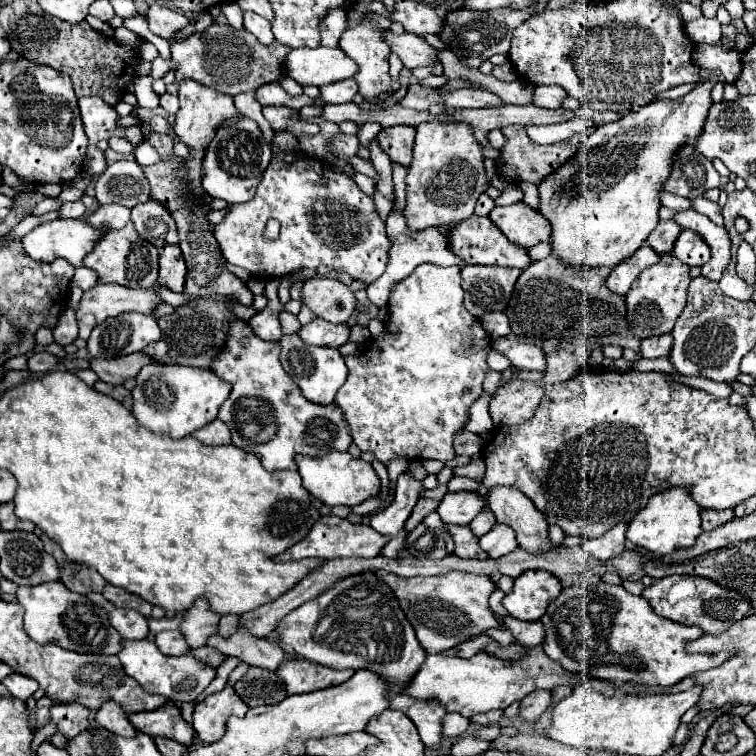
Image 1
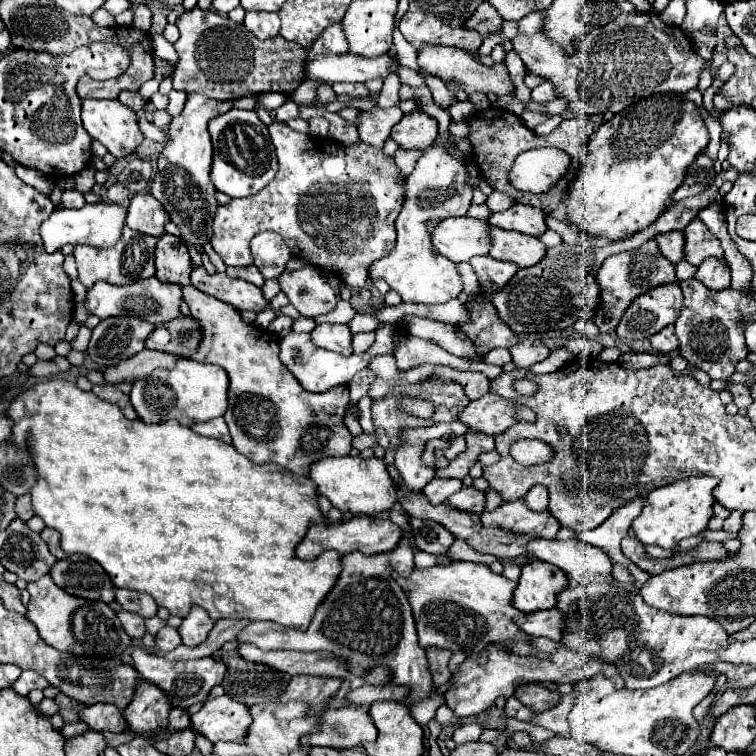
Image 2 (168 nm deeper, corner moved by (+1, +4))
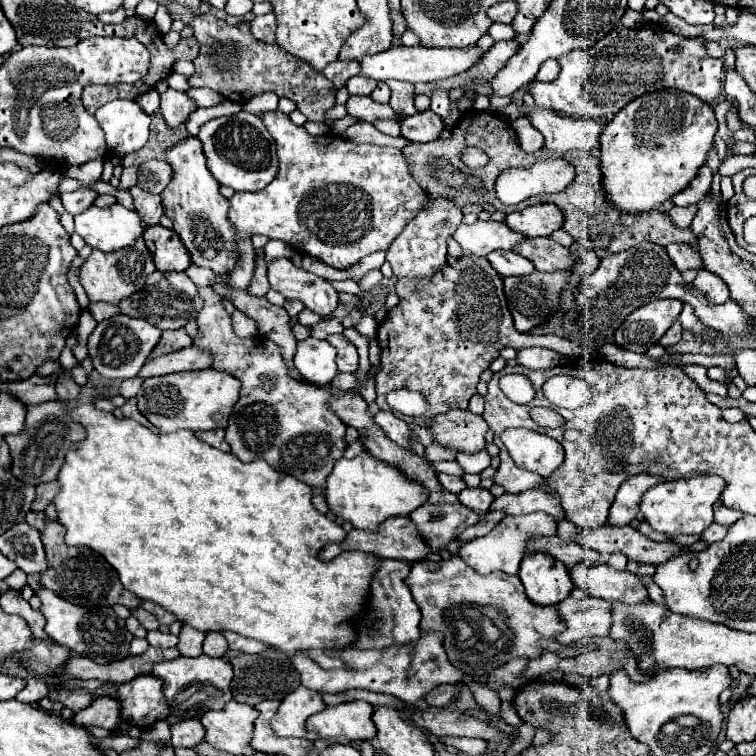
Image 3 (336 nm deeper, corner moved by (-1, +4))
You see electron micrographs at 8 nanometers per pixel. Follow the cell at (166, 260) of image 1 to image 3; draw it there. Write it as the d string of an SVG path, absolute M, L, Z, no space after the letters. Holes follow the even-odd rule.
M159 224L147 226L143 232L143 240L145 240L145 246L149 248L149 252L153 254L153 262L157 266L157 270L183 272L191 264L189 254L185 250L183 242L179 242L179 236L175 234L175 230L167 230Z

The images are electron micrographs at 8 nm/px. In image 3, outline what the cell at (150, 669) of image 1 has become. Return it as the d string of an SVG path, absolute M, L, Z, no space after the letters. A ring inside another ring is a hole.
M179 656L169 662L159 662L153 666L153 674L163 678L163 694L171 708L171 714L175 716L187 716L191 712L191 718L201 716L209 710L223 710L225 704L233 698L231 694L231 680L233 680L233 666L225 658L211 658L211 656L197 656L197 658L185 658Z

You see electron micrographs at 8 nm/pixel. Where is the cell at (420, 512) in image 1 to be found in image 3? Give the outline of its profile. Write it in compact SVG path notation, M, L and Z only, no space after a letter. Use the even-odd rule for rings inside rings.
M439 474L437 478L439 478L441 486L443 486L445 490L453 492L453 494L459 494L459 492L465 488L465 482L463 482L461 478L455 478L455 476L447 476L447 474Z

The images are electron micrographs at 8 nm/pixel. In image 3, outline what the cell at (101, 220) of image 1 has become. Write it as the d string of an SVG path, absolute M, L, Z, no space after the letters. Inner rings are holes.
M127 166L127 168L123 168L119 188L127 190L127 188L131 188L131 186L135 186L135 184L137 184L137 166Z

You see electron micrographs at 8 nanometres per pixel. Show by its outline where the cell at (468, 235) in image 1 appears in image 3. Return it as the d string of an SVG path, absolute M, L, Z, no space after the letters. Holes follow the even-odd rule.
M535 238L525 240L519 250L525 258L529 258L537 270L541 272L557 272L557 270L571 270L575 266L575 258L569 248L559 246L551 238Z

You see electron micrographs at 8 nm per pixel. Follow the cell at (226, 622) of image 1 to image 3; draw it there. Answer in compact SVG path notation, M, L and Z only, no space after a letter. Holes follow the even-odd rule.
M209 632L205 636L205 642L203 642L203 654L219 658L225 652L227 652L227 640L223 638L223 634L221 632Z

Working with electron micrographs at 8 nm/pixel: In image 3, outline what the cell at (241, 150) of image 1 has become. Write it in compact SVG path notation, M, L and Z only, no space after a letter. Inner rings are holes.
M241 110L239 114L229 118L227 116L213 118L199 128L197 138L203 144L207 168L213 174L213 178L217 178L219 184L229 186L237 192L243 190L257 192L263 190L271 182L271 178L275 178L275 170L277 170L275 142L259 116Z

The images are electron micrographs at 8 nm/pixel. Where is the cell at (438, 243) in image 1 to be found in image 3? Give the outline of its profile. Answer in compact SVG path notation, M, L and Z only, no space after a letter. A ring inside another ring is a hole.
M477 220L471 226L461 224L455 230L453 238L461 244L461 248L467 254L477 254L477 256L487 256L489 252L499 248L513 250L525 240L523 234L511 230L509 226L505 226L505 222L495 222L495 220L489 222Z

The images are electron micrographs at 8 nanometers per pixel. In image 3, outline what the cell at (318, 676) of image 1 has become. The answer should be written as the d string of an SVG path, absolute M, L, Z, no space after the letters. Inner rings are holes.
M301 686L299 690L287 694L287 698L281 702L279 712L275 714L275 718L271 720L273 732L277 736L297 736L314 742L317 740L314 733L305 730L305 720L311 714L317 714L325 708L321 694L307 690L305 686Z

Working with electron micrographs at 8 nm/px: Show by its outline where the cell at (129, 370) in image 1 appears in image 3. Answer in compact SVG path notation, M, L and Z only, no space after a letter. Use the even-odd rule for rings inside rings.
M187 346L185 350L171 352L167 356L153 358L143 366L139 372L141 378L149 376L163 376L171 372L185 372L185 370L205 370L211 368L211 352L201 350L197 346Z

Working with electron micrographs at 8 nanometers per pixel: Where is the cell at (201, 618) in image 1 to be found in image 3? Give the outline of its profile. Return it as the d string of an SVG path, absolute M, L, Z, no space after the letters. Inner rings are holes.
M183 624L181 626L181 632L179 632L179 644L177 644L177 650L181 652L181 656L199 656L201 654L201 644L205 640L205 634L191 628L189 624Z

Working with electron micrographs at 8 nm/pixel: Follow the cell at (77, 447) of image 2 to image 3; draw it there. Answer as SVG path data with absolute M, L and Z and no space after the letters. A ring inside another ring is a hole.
M77 404L71 410L71 418L77 418L87 430L85 442L77 446L77 450L71 450L67 454L65 464L59 472L59 482L61 482L61 492L55 498L55 506L59 512L59 522L67 528L65 542L69 546L91 546L91 550L103 554L107 562L117 570L119 580L127 590L133 594L139 594L139 598L153 600L165 610L171 610L183 624L187 622L221 622L215 626L205 626L205 624L191 624L193 628L201 632L221 632L221 630L231 630L247 638L255 638L259 642L269 644L271 648L277 648L285 654L307 654L313 658L321 668L333 670L333 668L343 668L345 662L341 658L331 658L327 652L337 650L343 652L351 648L351 644L357 640L357 634L353 630L353 620L365 610L365 602L369 598L369 586L371 580L377 572L377 560L379 556L367 554L367 552L343 552L339 558L333 558L331 562L321 562L317 558L319 550L331 542L343 542L343 528L329 520L325 514L317 512L315 506L311 504L313 490L311 486L299 482L297 478L291 478L287 474L279 474L277 470L271 470L267 462L255 460L249 464L239 462L233 454L225 454L217 448L207 446L205 442L199 442L189 430L179 430L173 434L153 434L145 426L141 426L135 420L119 420L111 412L101 412L93 404Z

